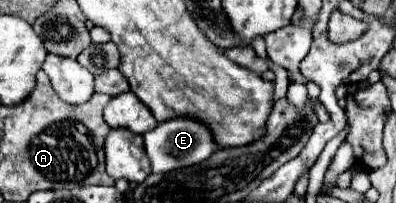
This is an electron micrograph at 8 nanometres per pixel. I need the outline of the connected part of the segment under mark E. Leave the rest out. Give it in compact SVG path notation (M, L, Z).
M196 117L168 119L156 125L152 131L146 131L142 137L144 137L146 155L152 165L152 173L168 173L174 169L184 169L202 163L204 159L210 159L210 155L220 149L220 145L214 141L210 127L206 123L200 123Z

